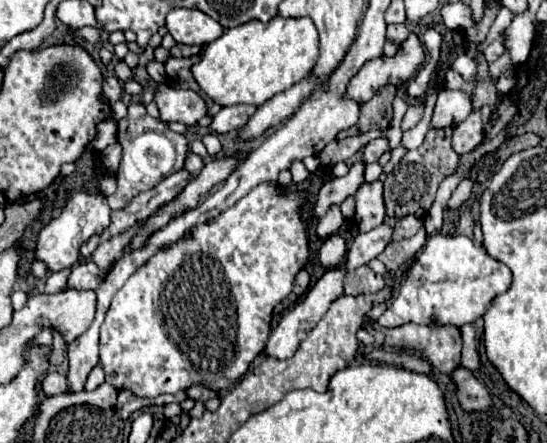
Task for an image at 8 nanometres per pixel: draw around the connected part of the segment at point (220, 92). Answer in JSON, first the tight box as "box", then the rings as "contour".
{"box":[193,16,319,106],"contour":[[[275,16],[269,22],[261,20],[249,20],[247,24],[229,28],[219,36],[217,40],[209,42],[203,50],[203,56],[199,64],[195,64],[193,76],[199,82],[201,90],[221,106],[233,106],[233,104],[265,104],[271,100],[271,96],[285,92],[291,88],[291,84],[297,84],[299,80],[307,78],[307,72],[315,68],[319,60],[319,34],[311,18],[283,18]]]}

